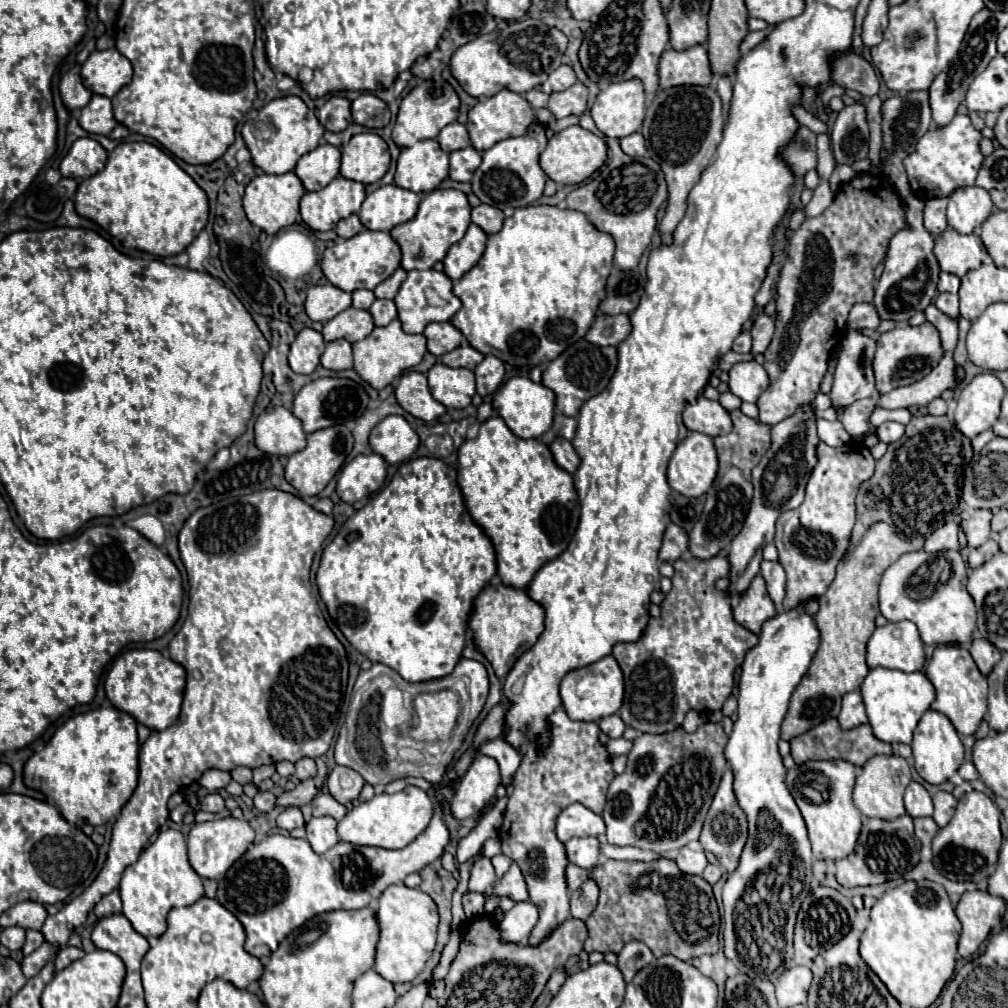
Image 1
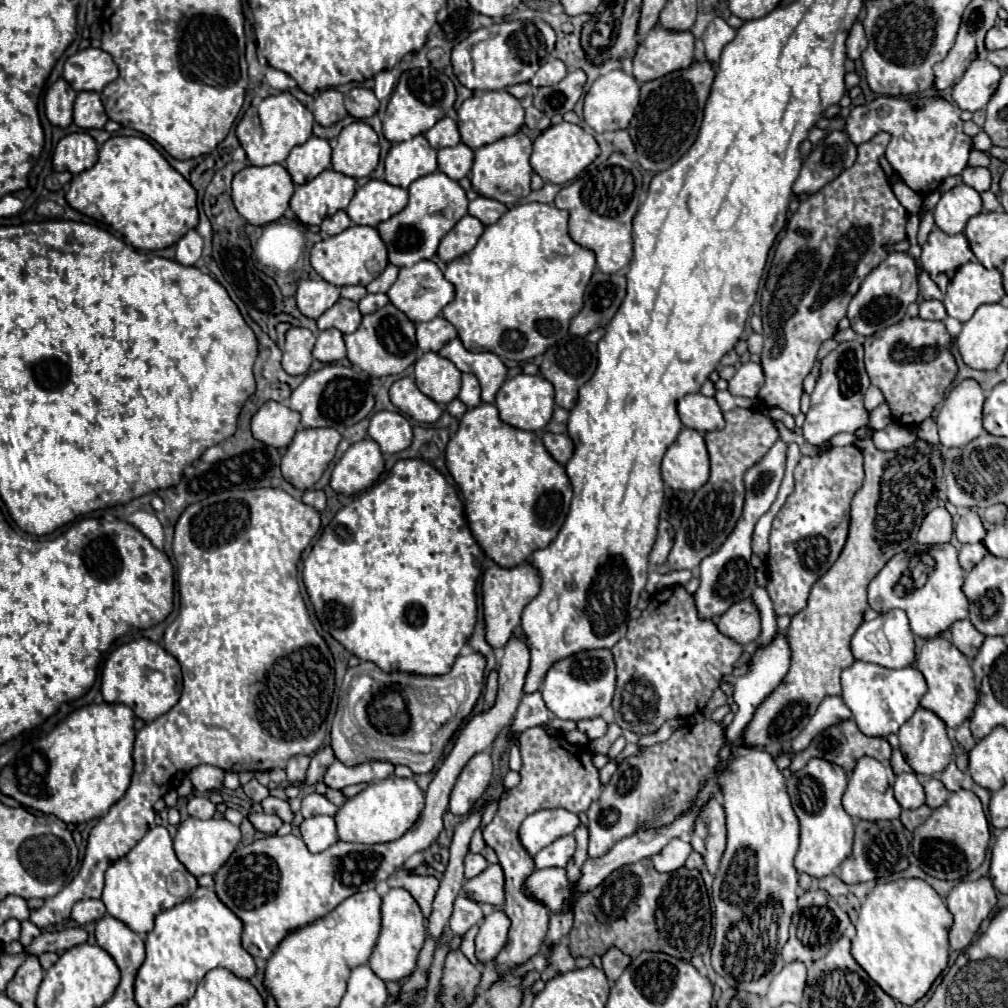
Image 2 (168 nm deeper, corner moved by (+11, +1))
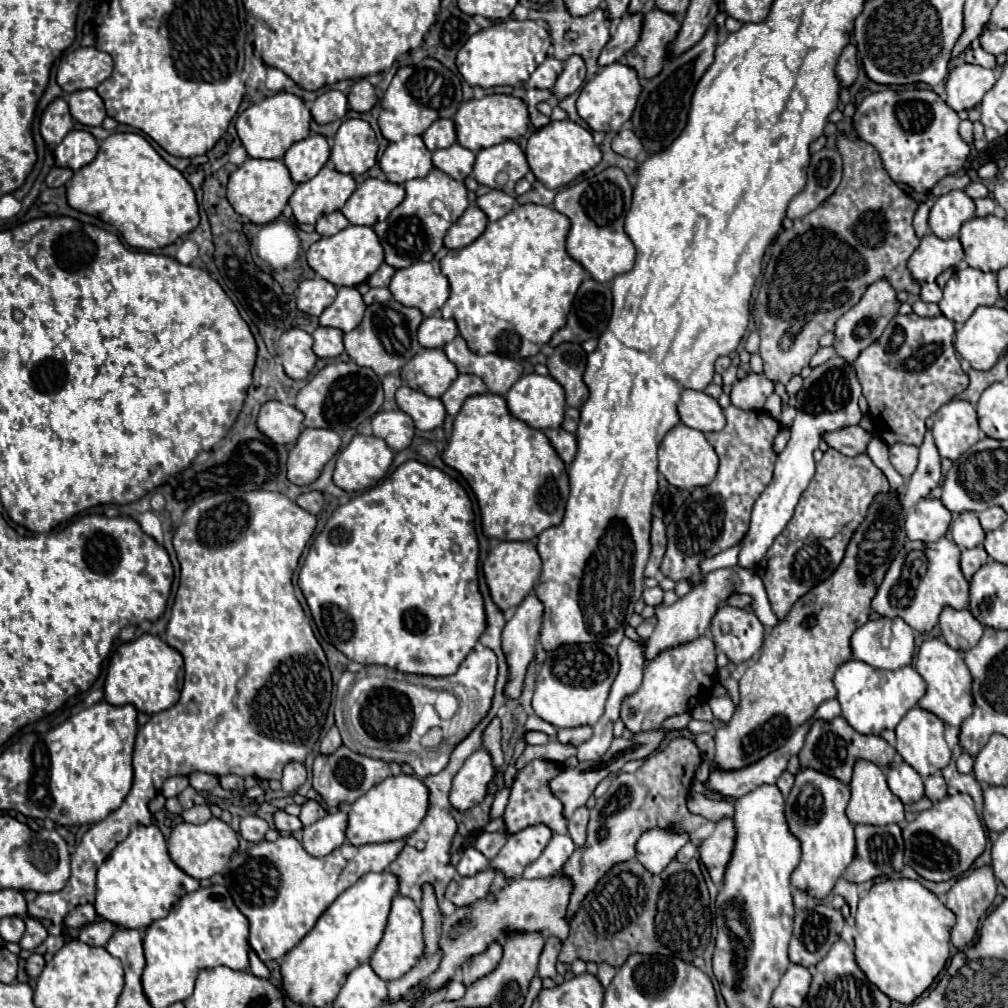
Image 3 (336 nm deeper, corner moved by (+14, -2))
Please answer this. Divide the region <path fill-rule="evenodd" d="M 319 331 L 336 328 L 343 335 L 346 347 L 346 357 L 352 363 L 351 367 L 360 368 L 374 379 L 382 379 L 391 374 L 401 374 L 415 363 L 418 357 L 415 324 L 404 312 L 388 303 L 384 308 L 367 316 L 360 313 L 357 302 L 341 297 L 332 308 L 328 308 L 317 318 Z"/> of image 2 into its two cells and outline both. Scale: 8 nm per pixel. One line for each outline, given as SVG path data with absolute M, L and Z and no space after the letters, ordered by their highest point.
M341 297L332 308L328 308L317 318L317 328L319 331L336 328L342 332L342 335L348 335L356 332L361 320L363 314L360 313L357 302Z
M388 303L384 308L367 316L363 316L356 332L343 335L346 347L346 357L352 363L351 367L360 368L374 379L382 379L391 374L401 374L415 363L418 357L415 324L404 312Z

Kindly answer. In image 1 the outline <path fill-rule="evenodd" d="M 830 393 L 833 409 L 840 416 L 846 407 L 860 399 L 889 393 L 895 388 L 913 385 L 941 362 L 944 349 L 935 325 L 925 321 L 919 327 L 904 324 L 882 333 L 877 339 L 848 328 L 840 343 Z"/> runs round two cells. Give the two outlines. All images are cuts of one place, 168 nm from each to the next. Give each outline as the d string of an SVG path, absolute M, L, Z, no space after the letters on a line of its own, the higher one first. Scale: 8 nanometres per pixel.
M929 321L919 327L904 324L882 333L876 339L876 352L872 363L878 394L889 393L895 388L920 381L941 362L943 354L940 333Z
M848 328L847 334L840 343L830 393L833 409L837 412L836 417L840 416L846 407L860 399L868 399L878 395L876 380L872 363L876 352L876 339L860 334L858 330Z

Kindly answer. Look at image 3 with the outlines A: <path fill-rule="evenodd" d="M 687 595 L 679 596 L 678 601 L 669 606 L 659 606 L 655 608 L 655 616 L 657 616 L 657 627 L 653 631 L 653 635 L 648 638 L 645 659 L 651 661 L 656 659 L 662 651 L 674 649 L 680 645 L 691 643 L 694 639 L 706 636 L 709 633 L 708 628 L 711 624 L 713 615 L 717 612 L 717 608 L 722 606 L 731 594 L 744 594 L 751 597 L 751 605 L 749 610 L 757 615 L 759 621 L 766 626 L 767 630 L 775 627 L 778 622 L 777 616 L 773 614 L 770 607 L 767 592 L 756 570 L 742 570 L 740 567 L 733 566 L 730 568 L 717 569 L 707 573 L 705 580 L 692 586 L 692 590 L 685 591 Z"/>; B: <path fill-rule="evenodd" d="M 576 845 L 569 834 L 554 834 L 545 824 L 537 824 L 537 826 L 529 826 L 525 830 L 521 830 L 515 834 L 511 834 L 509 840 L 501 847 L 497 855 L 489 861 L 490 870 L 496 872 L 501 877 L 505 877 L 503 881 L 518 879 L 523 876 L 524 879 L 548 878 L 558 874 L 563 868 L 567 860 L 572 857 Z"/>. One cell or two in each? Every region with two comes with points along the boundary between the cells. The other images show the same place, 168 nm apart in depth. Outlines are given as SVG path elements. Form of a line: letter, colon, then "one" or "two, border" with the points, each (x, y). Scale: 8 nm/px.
A: one
B: two, border (554, 834), (545, 844), (540, 854), (522, 871), (522, 875)

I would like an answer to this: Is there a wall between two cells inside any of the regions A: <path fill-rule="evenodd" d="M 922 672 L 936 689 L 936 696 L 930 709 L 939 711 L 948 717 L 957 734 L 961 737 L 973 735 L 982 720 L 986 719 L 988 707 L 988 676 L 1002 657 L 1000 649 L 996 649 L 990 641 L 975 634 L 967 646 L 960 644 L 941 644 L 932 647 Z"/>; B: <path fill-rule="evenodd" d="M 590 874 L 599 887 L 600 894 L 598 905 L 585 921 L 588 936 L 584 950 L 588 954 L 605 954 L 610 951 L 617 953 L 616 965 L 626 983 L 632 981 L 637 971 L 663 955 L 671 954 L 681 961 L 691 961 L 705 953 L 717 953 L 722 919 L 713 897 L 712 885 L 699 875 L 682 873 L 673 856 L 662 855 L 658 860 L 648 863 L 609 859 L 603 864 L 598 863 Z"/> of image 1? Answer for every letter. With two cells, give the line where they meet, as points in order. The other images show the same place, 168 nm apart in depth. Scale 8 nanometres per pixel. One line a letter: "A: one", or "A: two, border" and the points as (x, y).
A: two, border (968, 647), (967, 649), (972, 660), (987, 676)
B: two, border (618, 954), (627, 942), (635, 939), (640, 940), (656, 957)

